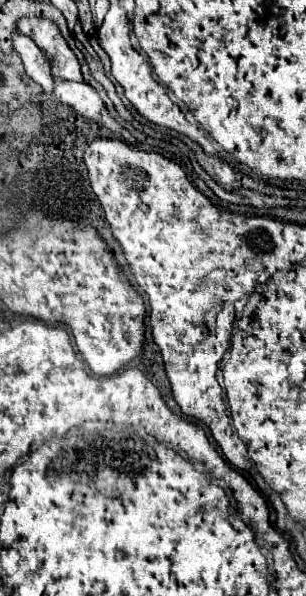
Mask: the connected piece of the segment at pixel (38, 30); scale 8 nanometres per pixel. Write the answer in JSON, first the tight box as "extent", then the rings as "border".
{"extent":[17,16,83,80],"border":[[[23,16],[21,20],[17,20],[17,28],[31,36],[35,44],[45,52],[45,56],[51,62],[51,72],[55,78],[83,80],[77,56],[71,52],[59,28],[51,20],[39,16]]]}

